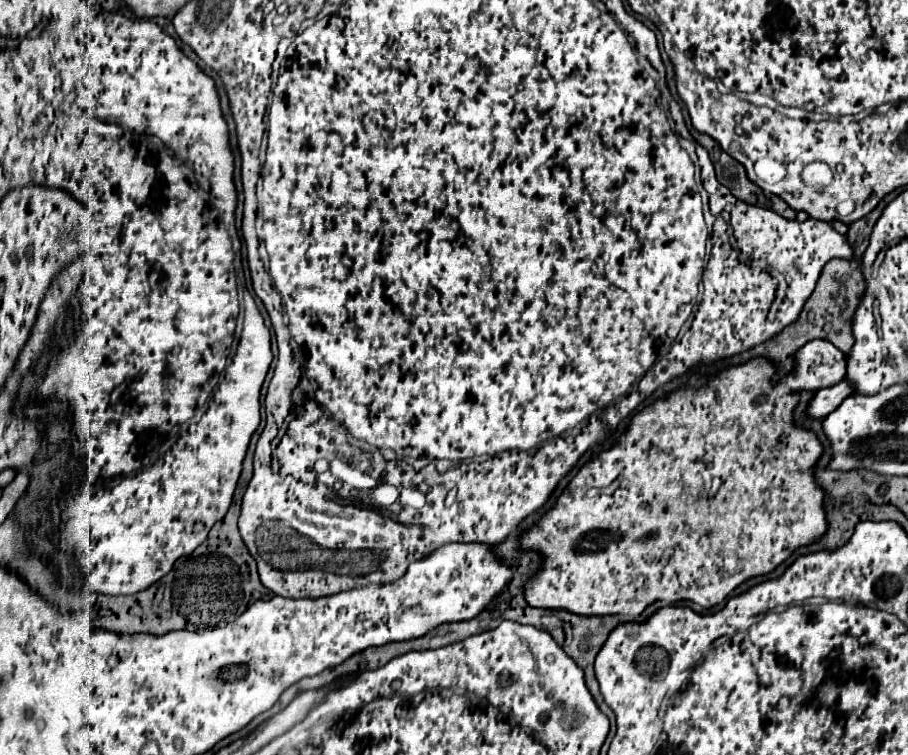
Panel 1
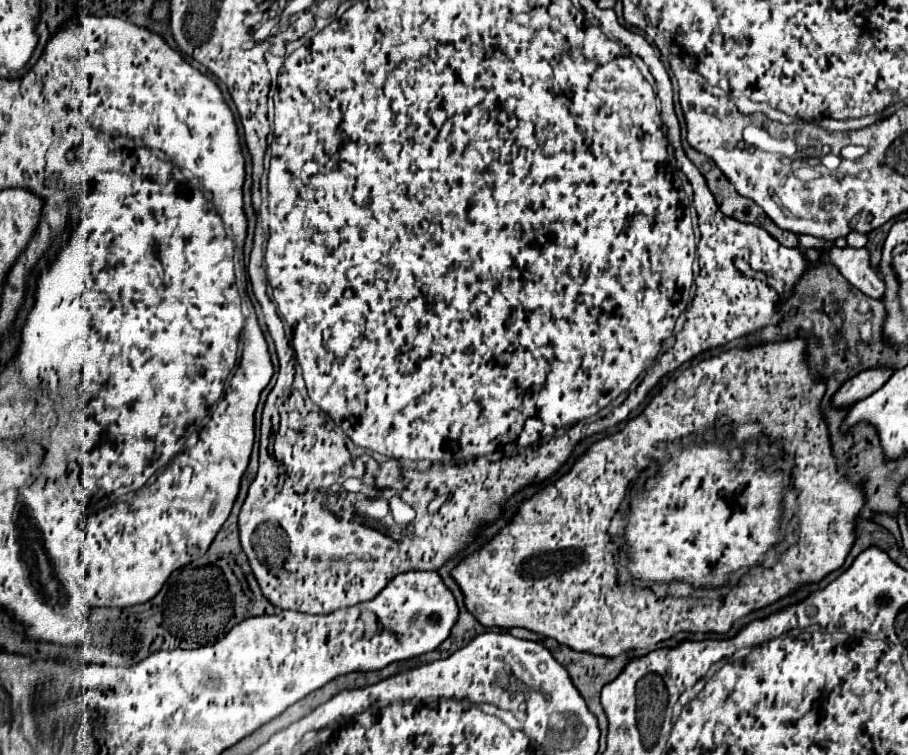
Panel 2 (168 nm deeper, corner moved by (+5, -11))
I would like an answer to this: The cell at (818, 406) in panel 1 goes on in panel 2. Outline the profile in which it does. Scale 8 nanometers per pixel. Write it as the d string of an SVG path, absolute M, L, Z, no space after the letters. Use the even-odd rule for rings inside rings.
M870 368L860 372L858 376L850 378L834 396L834 406L846 406L854 404L870 394L874 394L878 388L882 388L888 378L892 376L890 368Z

